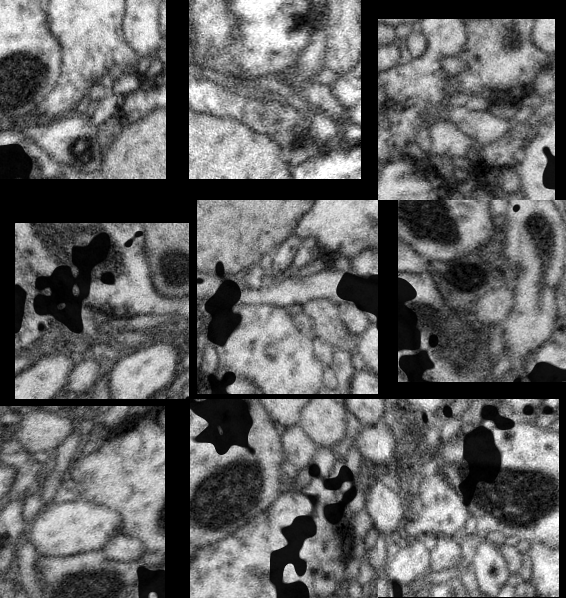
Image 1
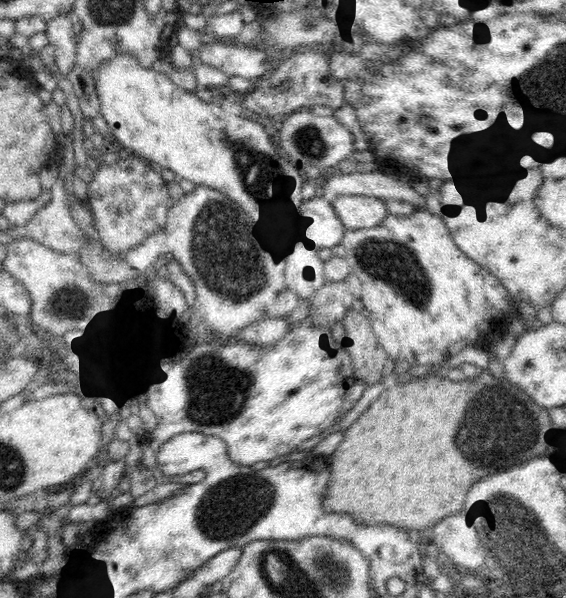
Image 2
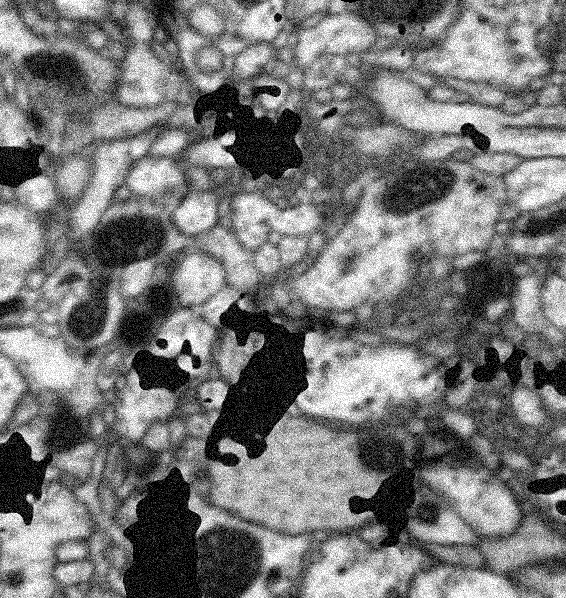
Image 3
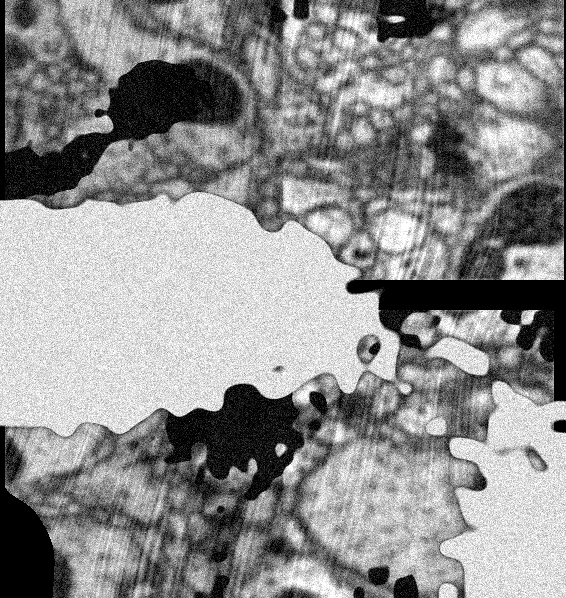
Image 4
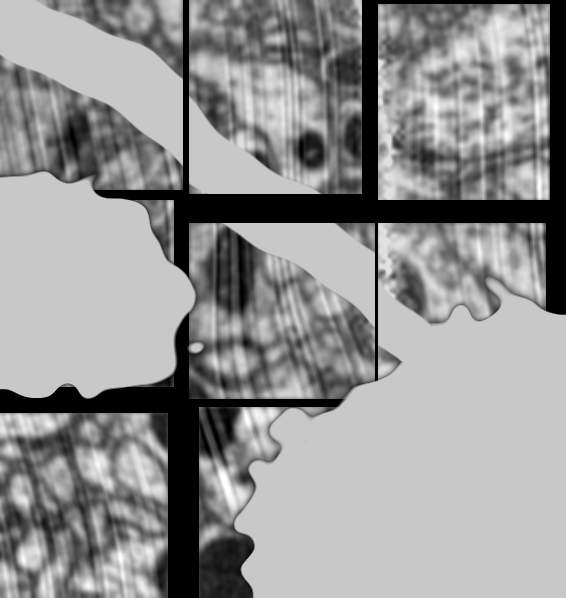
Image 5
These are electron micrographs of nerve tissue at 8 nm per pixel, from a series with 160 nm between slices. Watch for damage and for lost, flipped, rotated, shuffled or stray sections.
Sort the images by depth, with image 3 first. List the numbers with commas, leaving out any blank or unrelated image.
3, 4, 1, 2, 5

